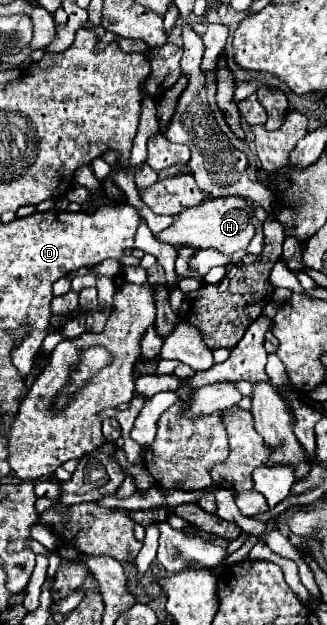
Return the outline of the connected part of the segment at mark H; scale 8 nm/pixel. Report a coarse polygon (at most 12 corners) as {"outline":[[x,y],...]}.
{"outline":[[205,199],[175,215],[159,241],[247,249],[255,235],[245,199]]}

